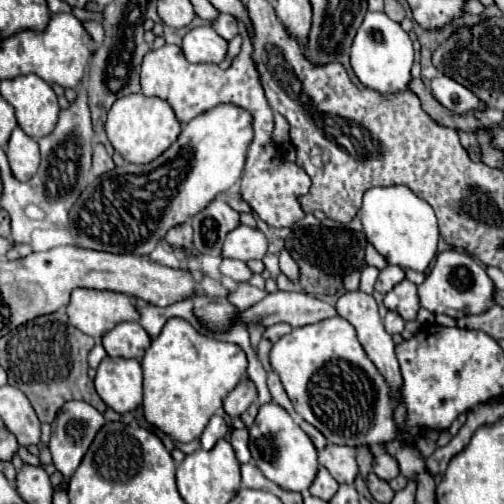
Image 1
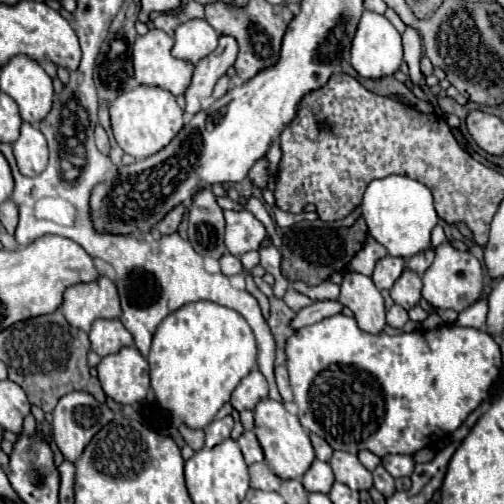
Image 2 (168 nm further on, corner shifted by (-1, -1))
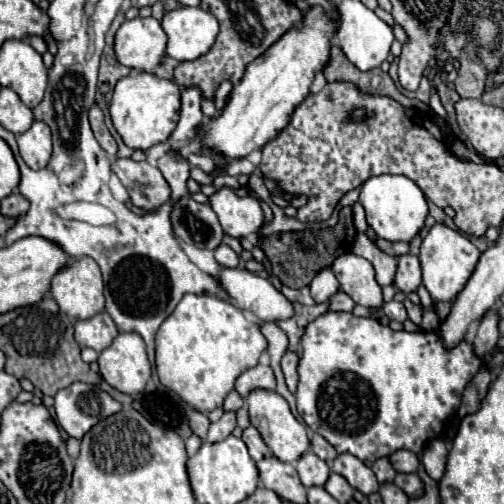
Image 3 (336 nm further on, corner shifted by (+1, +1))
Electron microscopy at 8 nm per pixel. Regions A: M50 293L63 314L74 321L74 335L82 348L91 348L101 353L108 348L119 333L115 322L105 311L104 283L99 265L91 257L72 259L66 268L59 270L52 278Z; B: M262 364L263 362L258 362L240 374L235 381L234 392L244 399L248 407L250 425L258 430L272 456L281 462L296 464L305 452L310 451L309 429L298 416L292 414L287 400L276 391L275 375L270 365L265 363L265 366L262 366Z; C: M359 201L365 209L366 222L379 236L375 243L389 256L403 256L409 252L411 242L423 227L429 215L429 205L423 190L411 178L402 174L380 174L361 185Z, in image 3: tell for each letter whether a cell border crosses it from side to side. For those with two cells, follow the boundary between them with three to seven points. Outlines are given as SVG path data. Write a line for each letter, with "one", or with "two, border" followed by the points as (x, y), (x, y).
A: two, border (104, 311), (99, 311), (86, 319), (74, 321)
B: two, border (275, 391), (260, 388), (254, 389), (244, 400)
C: two, border (378, 238), (393, 241), (408, 243)

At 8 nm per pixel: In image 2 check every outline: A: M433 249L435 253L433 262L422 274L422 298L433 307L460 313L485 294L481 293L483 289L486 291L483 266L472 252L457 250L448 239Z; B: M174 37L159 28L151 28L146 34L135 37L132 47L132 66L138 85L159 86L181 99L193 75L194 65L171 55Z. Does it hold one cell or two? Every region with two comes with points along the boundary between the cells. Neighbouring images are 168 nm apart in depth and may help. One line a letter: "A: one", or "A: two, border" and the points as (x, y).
A: one
B: one

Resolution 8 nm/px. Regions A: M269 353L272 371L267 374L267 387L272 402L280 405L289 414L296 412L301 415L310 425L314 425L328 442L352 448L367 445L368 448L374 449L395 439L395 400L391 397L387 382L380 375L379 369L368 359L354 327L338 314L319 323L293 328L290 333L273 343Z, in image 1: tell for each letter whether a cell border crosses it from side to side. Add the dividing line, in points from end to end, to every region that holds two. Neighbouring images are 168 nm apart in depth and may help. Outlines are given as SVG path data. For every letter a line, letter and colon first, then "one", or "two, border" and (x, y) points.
A: two, border (272, 370), (279, 378), (295, 411)

